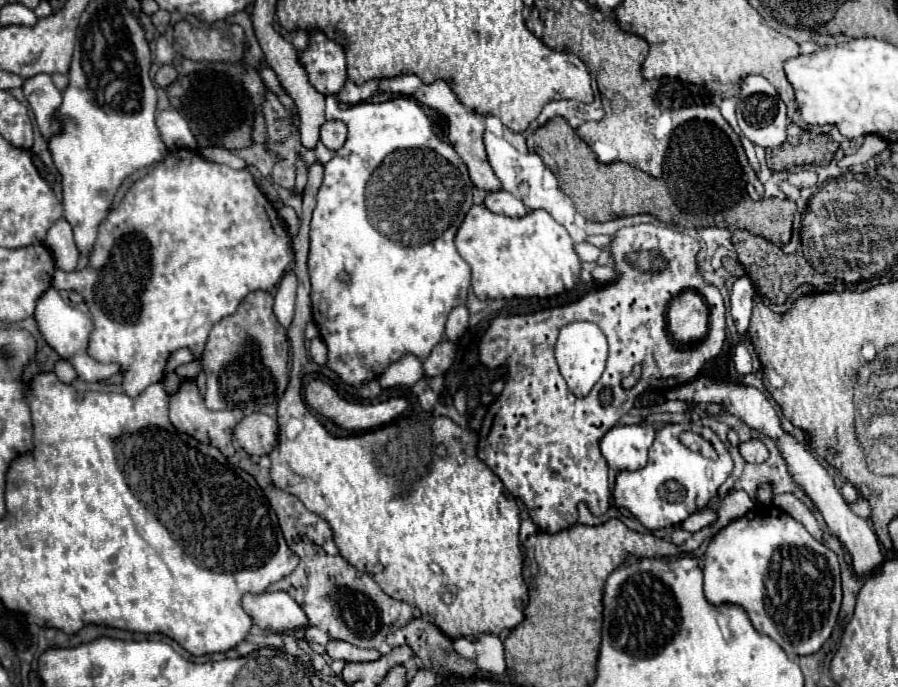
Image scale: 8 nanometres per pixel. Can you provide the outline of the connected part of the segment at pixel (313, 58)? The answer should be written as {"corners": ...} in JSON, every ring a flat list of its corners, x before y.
{"corners":[[322,30,310,32,310,42,300,56,310,84,324,96,338,94,346,80,346,52,344,46,328,38]]}

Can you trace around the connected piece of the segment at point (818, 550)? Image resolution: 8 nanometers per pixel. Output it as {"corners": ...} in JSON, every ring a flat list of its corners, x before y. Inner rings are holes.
{"corners":[[758,506,714,534,704,552,702,572,704,596,710,604,736,604,744,608,754,628,778,642,788,656,808,656,818,652,836,626,842,602,838,558,828,546,810,538,806,528,786,512,780,512,778,506]]}

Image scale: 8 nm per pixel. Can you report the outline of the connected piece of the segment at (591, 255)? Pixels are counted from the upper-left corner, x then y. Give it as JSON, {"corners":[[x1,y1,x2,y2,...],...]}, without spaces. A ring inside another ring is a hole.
{"corners":[[588,242,574,244,574,250,576,250,576,254,578,254,578,258,580,258,582,262,594,262,594,260,598,258,598,252,600,252,596,246,592,246,592,244,588,244]]}

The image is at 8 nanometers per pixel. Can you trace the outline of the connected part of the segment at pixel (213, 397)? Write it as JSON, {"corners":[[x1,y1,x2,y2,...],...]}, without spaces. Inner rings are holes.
{"corners":[[256,290,244,298,234,316,222,318,212,328,200,358,208,380,204,398,210,410,258,410,282,398,288,386,288,340,272,312,272,302,268,292]]}

